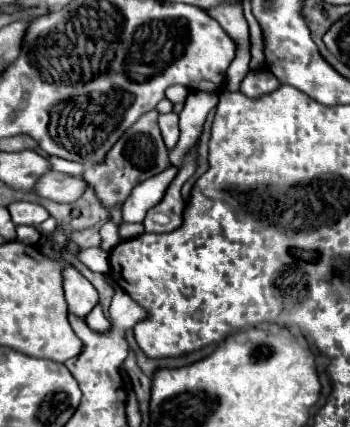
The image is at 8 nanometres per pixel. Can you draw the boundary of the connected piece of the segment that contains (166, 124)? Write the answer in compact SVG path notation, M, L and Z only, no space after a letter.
M166 113L160 115L160 131L164 137L164 143L168 149L172 149L178 143L180 129L178 129L178 115L176 113Z

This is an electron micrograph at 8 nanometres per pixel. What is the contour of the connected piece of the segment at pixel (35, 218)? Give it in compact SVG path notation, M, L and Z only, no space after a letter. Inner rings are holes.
M28 201L12 203L12 205L8 205L8 211L16 225L34 225L36 227L50 217L50 213L42 205L28 203Z

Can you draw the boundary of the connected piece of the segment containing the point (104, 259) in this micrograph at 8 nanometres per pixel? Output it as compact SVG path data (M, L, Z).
M90 247L90 249L82 249L78 253L80 261L92 269L92 271L98 271L98 273L108 273L110 271L110 263L108 263L108 251L100 249L100 247Z

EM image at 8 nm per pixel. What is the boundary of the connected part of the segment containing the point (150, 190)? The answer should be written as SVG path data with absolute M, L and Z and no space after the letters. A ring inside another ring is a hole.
M170 165L160 175L154 175L152 179L146 179L144 183L134 187L124 205L121 206L122 221L120 221L120 225L142 223L146 217L146 211L164 197L166 189L172 183L172 179L176 177L176 173L178 173L178 167Z

